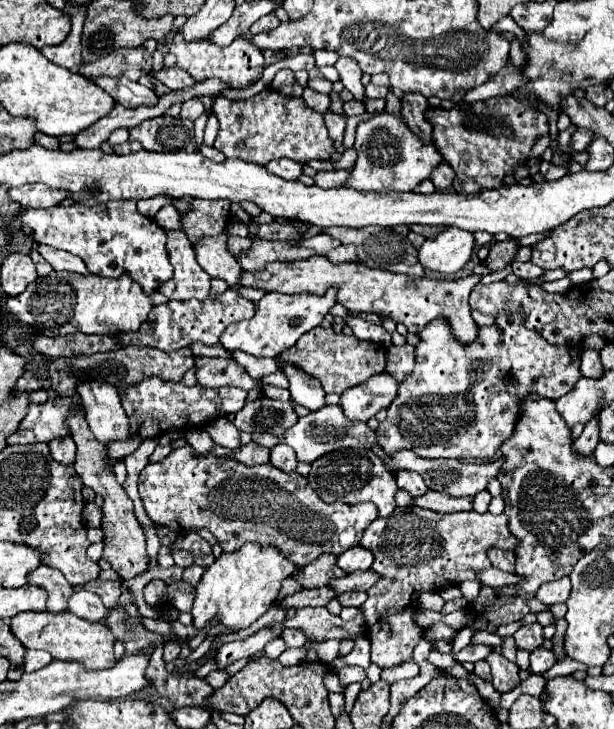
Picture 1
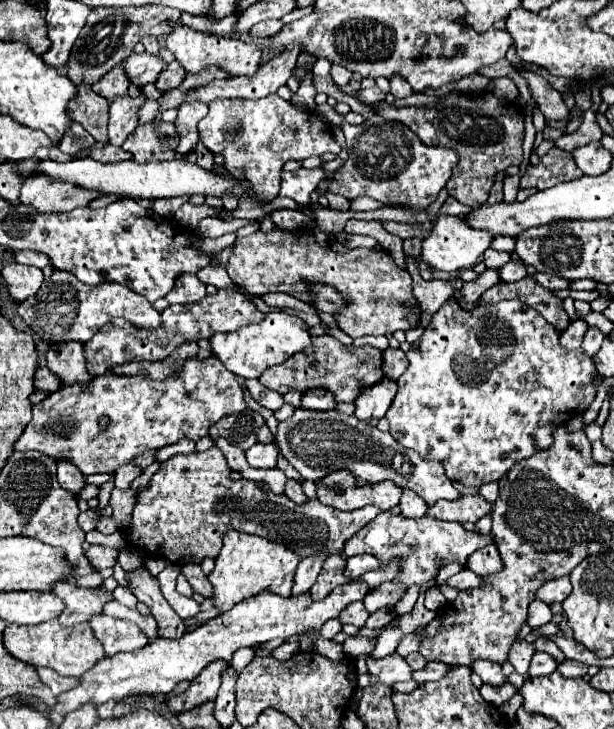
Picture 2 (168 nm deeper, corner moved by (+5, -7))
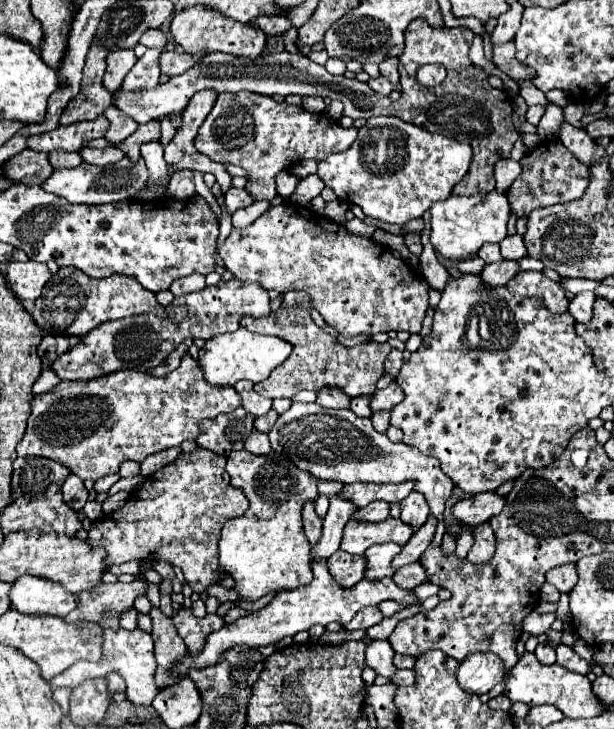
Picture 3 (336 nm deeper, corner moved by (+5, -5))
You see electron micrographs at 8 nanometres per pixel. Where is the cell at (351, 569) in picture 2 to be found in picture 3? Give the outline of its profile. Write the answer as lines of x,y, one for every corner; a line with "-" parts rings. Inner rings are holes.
376,544
372,548
368,548
366,552
366,560
368,560
368,568
366,568
366,578
368,580
382,580
382,578
392,578
394,576
394,568
392,568
392,560
396,554
400,554
400,544

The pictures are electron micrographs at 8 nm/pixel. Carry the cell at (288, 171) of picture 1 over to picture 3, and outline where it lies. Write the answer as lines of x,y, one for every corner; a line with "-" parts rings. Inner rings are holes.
378,116
370,118
366,126
360,128
356,144
340,154
332,154
328,160
318,164
318,176
324,180
334,194
346,202
356,204
370,218
390,222
390,224
406,224
408,220
422,218
422,214
436,200
446,200
452,194
452,188
464,178
468,172
468,164
472,160
472,146
468,142
458,142
444,134
432,134
424,128
416,128
416,124
408,124
396,116

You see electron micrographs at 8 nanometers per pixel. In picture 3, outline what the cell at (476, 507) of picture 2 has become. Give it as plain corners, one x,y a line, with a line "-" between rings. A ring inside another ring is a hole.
480,492
466,500
460,500
452,506
452,514
466,526
476,526
488,522
492,516
498,516
504,508
504,496
496,492

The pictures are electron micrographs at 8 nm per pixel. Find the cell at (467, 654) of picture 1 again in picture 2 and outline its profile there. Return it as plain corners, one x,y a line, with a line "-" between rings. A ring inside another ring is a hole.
428,662
426,668
414,672
412,678
414,678
418,684
424,684
424,682
430,682
430,680
440,680
440,676
448,674
448,670
454,670
454,668
448,666
446,662

